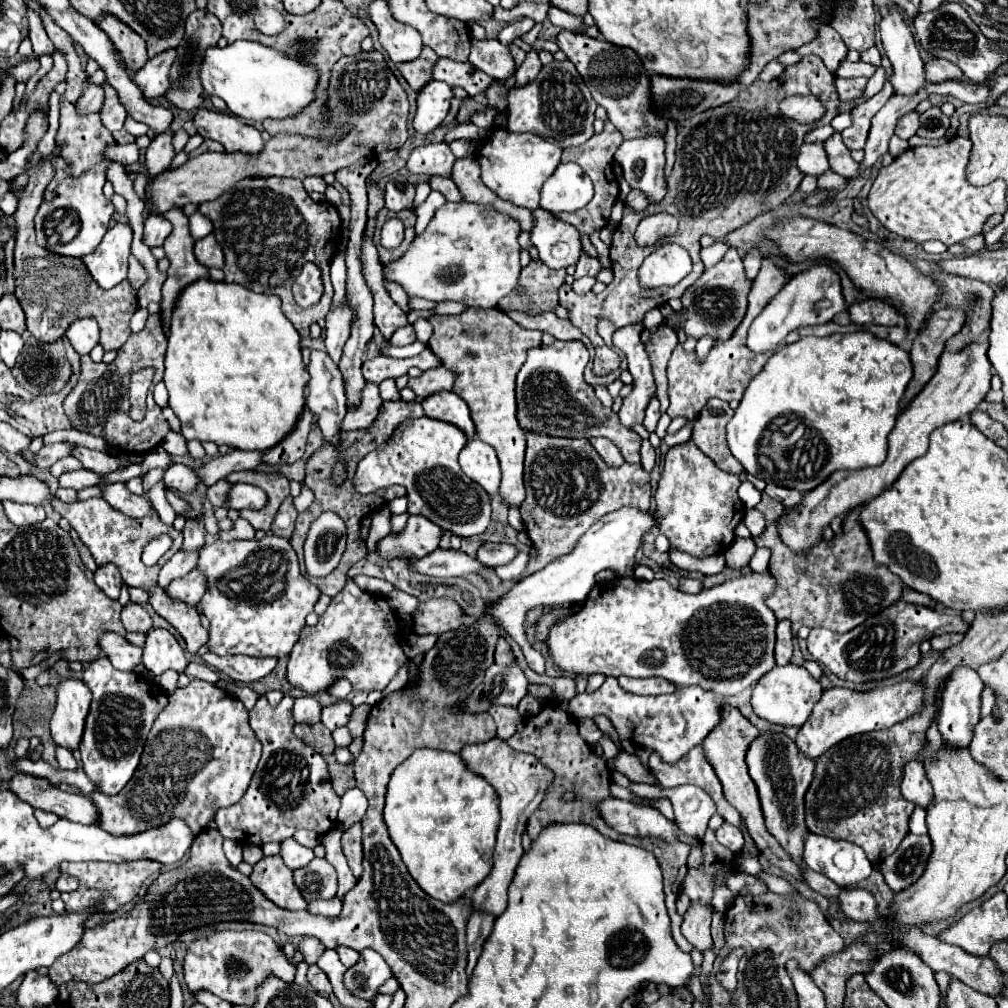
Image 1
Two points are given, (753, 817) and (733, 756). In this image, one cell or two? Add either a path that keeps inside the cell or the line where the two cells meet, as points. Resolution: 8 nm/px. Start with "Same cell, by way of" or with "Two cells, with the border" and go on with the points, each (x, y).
Same cell, by way of (739, 785)

